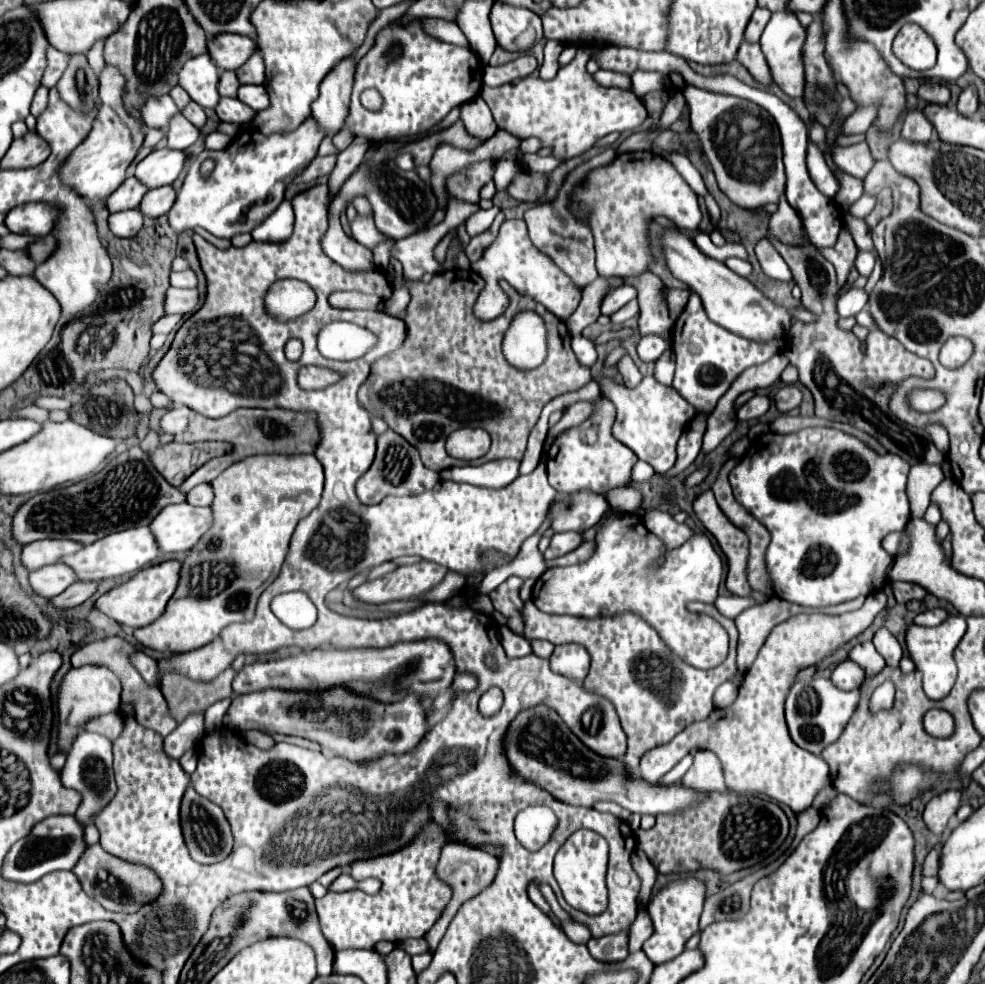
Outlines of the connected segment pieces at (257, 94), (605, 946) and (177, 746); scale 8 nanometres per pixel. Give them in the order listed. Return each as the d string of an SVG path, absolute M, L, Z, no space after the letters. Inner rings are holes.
M240 86L238 100L252 106L254 110L266 110L270 106L270 96L264 86Z
M628 930L608 934L604 938L592 938L588 950L596 960L602 962L620 962L628 956Z
M192 712L178 728L164 738L164 752L170 758L180 758L188 748L194 748L204 732L204 712Z

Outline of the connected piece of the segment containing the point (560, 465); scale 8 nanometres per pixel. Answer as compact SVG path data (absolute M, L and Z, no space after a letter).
M600 398L600 400L602 404L596 416L588 420L590 424L564 432L554 440L548 452L548 480L552 488L556 488L558 492L574 494L574 492L590 490L590 492L604 494L610 488L630 482L630 470L638 458L628 446L624 446L612 436L612 422L616 416L614 404L606 398Z

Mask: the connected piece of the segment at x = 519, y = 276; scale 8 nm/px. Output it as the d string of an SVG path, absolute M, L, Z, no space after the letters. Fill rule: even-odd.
M506 220L500 226L500 234L484 252L481 261L484 262L484 268L473 266L471 270L480 274L484 280L506 280L516 292L540 302L542 306L546 306L546 310L550 310L564 322L570 318L580 302L580 288L576 288L566 276L558 274L556 264L530 244L524 220Z

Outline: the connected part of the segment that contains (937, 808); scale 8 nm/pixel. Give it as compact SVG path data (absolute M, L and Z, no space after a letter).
M946 790L934 796L924 808L924 822L930 828L930 832L942 836L950 816L956 814L960 804L962 804L962 790Z

